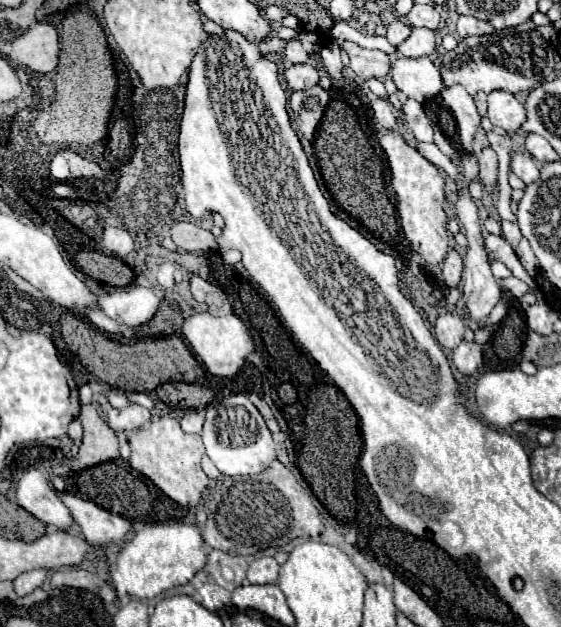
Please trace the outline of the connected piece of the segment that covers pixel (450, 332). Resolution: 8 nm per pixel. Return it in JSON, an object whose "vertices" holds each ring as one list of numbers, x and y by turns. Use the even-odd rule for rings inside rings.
{"vertices":[[450,312,440,314,434,324,434,336,442,348,454,350,454,346,458,346,458,342,462,342,464,320,456,314,450,314]]}

